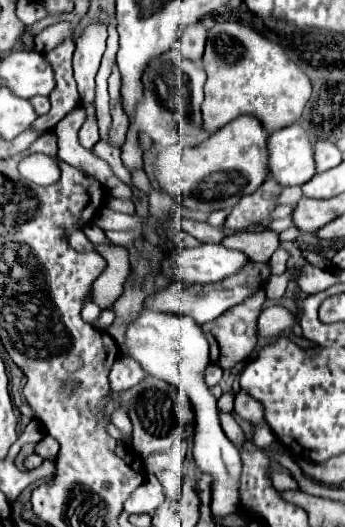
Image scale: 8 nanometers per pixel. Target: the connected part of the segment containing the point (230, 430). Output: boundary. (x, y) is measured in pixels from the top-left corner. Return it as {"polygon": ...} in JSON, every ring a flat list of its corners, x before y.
{"polygon":[[219,412,219,420,221,420,221,428,223,428,225,436,227,436,229,440,233,440,233,442,241,448,241,444,245,442,245,434,243,434,243,430,239,428,239,424,233,420,233,416,227,414,227,412]]}

